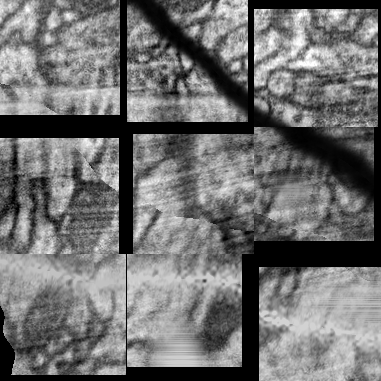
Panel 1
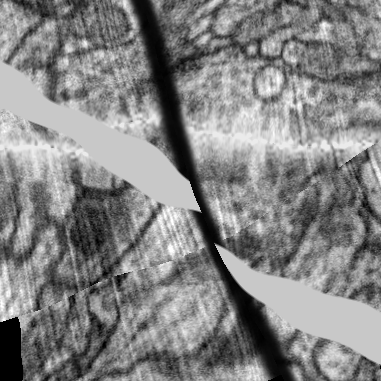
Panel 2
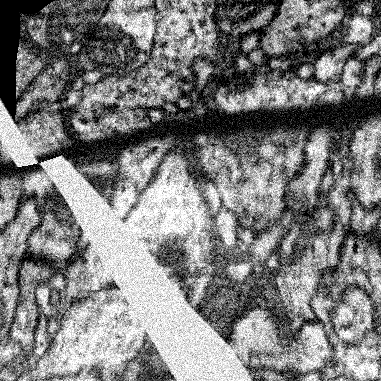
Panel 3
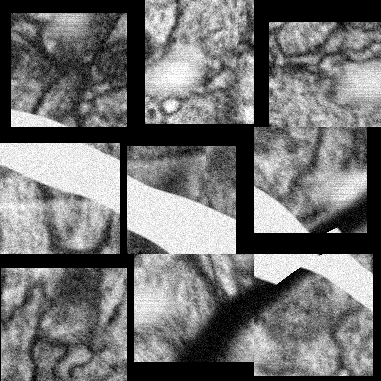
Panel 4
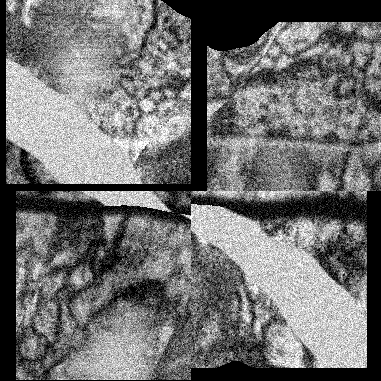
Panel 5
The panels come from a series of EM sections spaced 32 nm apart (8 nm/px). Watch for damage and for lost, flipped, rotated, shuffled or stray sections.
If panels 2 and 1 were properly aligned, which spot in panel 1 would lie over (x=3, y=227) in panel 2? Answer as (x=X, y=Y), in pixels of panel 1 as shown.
(x=2, y=224)

